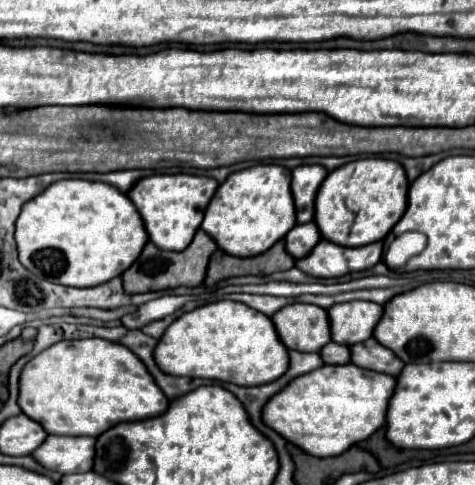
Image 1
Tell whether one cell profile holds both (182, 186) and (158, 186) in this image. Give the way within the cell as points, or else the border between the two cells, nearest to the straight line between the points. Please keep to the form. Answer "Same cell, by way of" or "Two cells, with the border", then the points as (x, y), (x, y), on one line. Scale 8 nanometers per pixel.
Same cell, by way of (183, 188), (158, 195)

